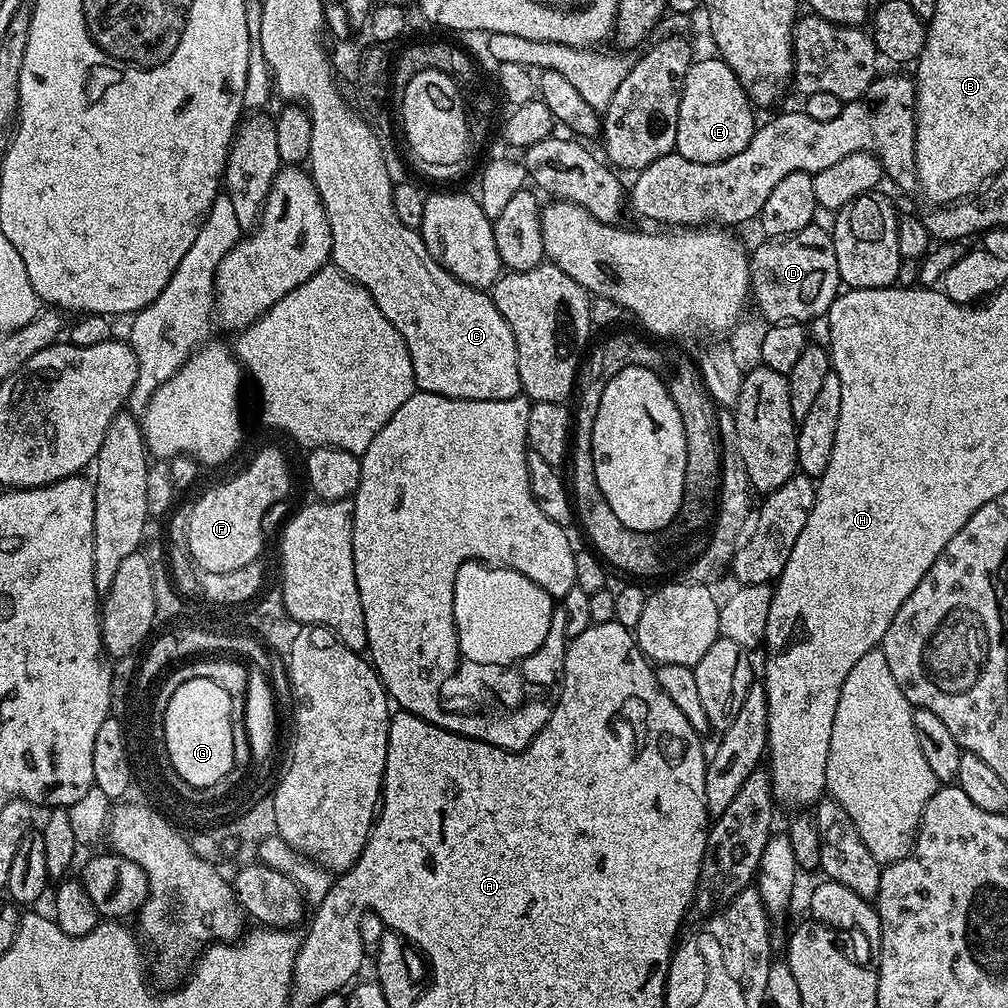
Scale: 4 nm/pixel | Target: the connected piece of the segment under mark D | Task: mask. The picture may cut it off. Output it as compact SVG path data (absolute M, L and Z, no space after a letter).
M813 222L807 224L802 230L798 230L793 236L785 236L783 238L768 238L755 249L754 247L750 252L750 259L748 265L750 266L750 300L754 305L756 303L755 310L764 320L768 322L809 322L808 320L816 320L819 318L827 317L830 306L836 300L836 297L840 295L842 291L842 285L840 282L840 275L838 274L838 258L834 258L834 242L832 241L831 231L827 227L819 228L819 223Z

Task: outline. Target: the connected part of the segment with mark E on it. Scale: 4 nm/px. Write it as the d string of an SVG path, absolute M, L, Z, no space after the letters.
M693 59L690 70L684 79L682 86L682 102L678 106L678 138L676 139L676 152L682 154L682 158L690 158L690 162L722 162L726 158L734 158L750 142L758 127L758 119L754 113L754 105L748 98L748 90L741 80L730 70L730 66L724 60Z

